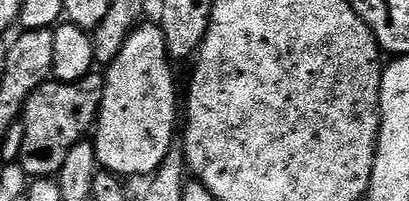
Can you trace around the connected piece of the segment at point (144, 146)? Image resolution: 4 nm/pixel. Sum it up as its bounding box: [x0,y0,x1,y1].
[92,23,179,179]

